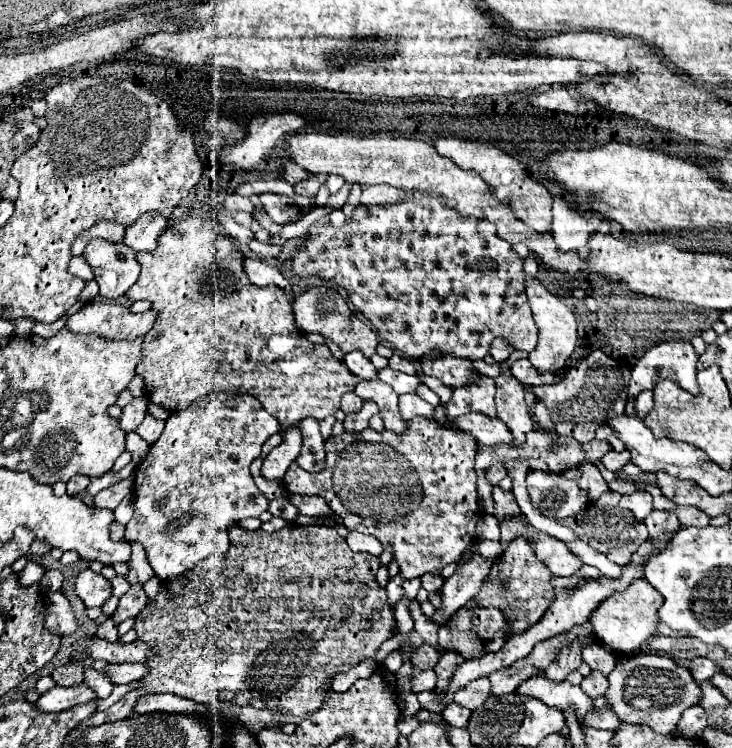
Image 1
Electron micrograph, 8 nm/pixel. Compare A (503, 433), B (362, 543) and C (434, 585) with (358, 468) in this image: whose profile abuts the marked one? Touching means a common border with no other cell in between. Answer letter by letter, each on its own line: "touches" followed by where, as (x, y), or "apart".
A: touches (471, 435)
B: touches (371, 535)
C: touches (429, 573)

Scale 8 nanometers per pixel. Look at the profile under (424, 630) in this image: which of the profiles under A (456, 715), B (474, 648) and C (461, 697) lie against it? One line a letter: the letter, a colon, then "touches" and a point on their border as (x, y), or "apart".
A: apart
B: touches (437, 637)
C: apart

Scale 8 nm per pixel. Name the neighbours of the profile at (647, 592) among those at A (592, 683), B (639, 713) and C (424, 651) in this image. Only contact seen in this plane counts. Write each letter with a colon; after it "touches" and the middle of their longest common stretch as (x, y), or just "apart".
A: apart
B: touches (631, 655)
C: apart

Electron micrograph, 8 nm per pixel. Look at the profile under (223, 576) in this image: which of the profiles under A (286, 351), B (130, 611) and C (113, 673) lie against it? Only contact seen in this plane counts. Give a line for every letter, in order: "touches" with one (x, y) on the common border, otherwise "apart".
A: apart
B: touches (142, 609)
C: touches (147, 670)

